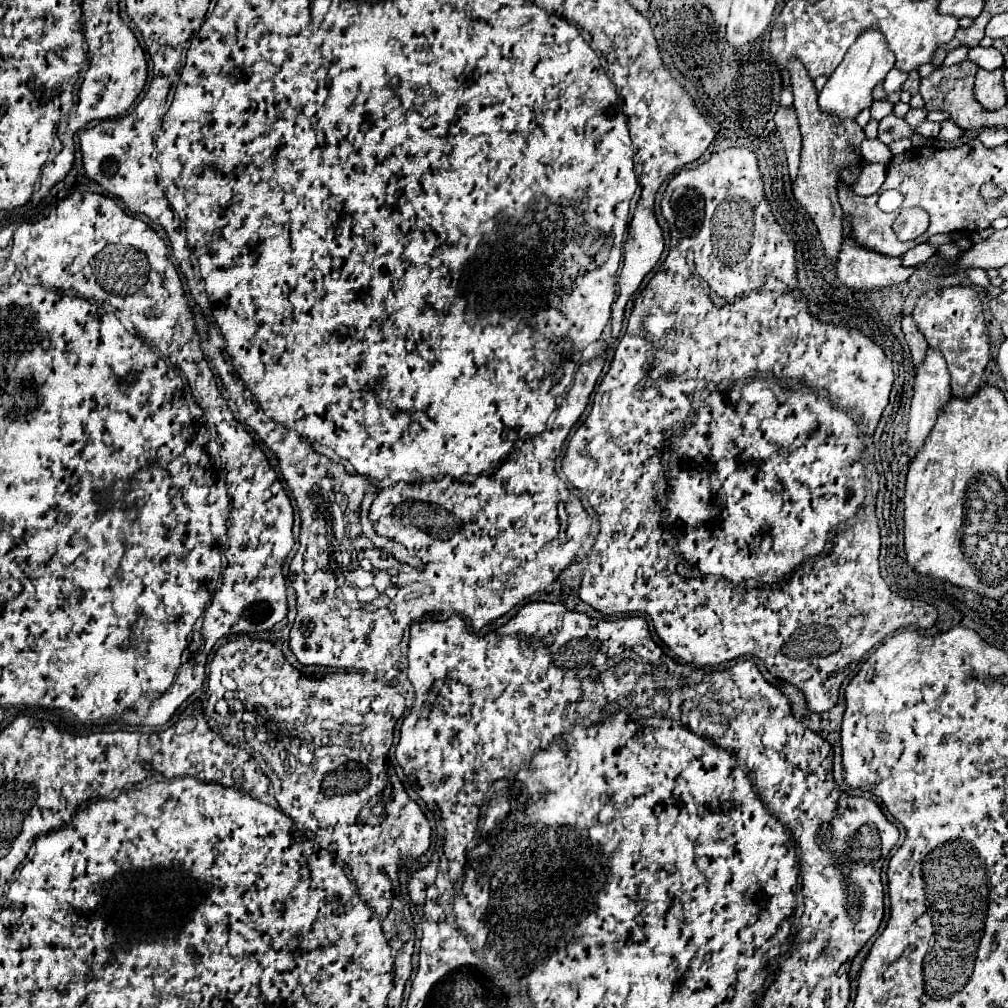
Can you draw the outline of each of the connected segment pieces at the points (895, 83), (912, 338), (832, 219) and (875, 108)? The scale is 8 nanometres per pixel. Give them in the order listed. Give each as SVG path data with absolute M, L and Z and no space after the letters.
M891 69L891 71L887 73L885 81L883 81L885 91L887 91L887 93L891 93L891 91L899 91L905 79L907 79L907 73L905 73L905 71L901 71L901 69Z
M903 315L903 333L905 333L905 339L911 347L913 363L921 365L925 351L927 351L927 341L925 341L923 333L919 333L919 327L915 325L915 321L911 321L911 315Z
M789 61L787 71L791 75L791 87L795 95L795 109L797 119L803 135L803 149L801 149L801 169L793 183L795 199L805 207L811 215L815 227L819 229L821 243L829 261L837 261L843 243L843 209L837 201L837 183L839 183L839 167L851 167L861 161L861 141L865 139L863 129L857 125L855 119L835 121L835 117L827 117L819 109L817 103L817 89L813 79L807 77L807 69L803 69L801 61Z
M877 99L871 105L871 117L875 117L877 121L881 121L885 115L893 113L893 103L889 103L887 99Z

